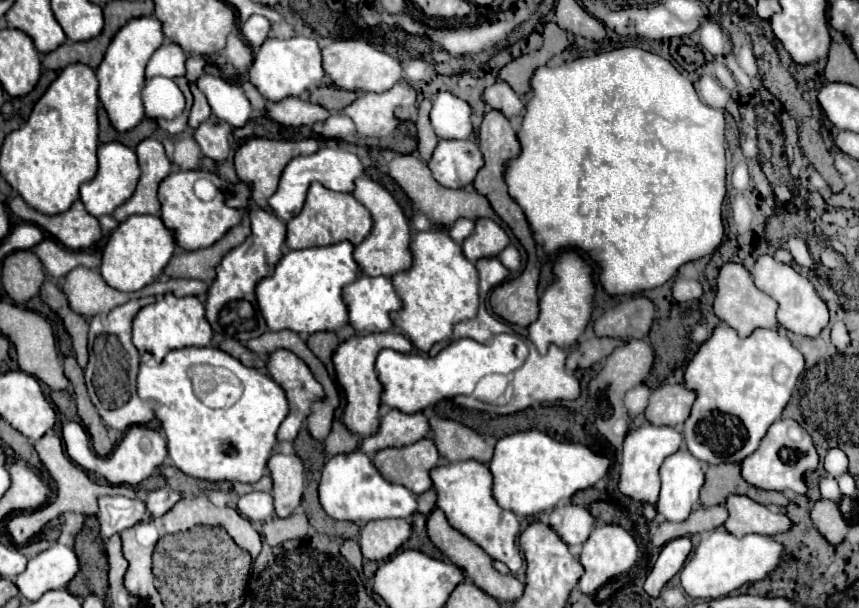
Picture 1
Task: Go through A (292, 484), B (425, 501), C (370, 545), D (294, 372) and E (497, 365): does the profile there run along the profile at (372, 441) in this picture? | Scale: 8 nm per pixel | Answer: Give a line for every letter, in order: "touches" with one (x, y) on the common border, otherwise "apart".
A: apart
B: apart
C: apart
D: apart
E: touches (403, 412)

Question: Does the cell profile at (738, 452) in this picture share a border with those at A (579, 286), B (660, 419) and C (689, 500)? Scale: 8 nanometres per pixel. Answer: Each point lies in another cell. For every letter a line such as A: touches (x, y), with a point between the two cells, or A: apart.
A: apart
B: touches (693, 402)
C: touches (693, 454)

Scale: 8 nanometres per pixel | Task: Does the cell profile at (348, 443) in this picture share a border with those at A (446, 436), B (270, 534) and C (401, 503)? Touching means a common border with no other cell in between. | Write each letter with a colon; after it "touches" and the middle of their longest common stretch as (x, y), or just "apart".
A: apart
B: apart
C: touches (342, 453)

